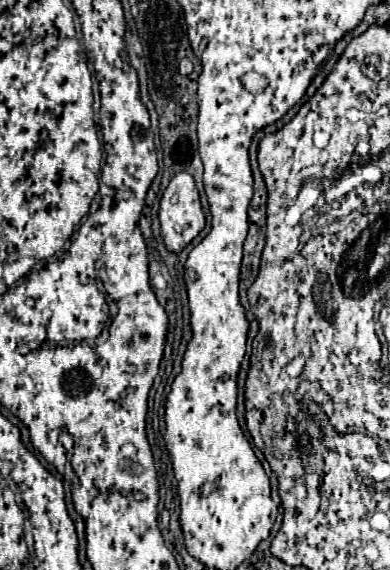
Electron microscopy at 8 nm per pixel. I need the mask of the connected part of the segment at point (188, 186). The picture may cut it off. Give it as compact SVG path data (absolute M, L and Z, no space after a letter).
M180 172L176 174L168 188L164 190L164 196L160 200L160 212L158 212L158 220L160 220L160 234L164 238L164 244L170 252L180 252L186 244L190 244L198 232L204 228L206 218L200 206L200 196L194 184L194 178L188 172Z

